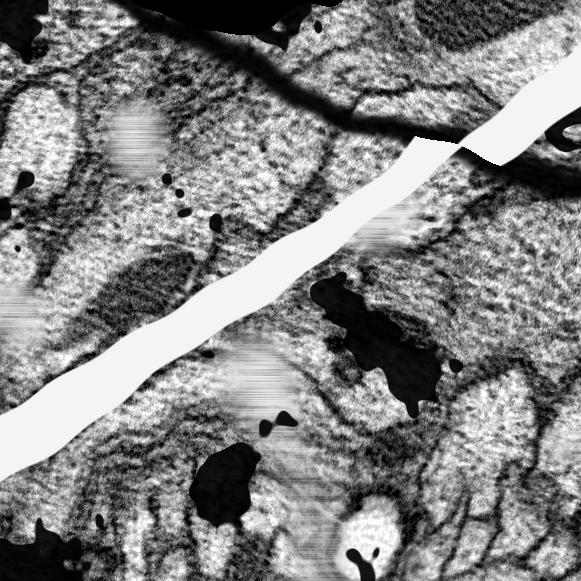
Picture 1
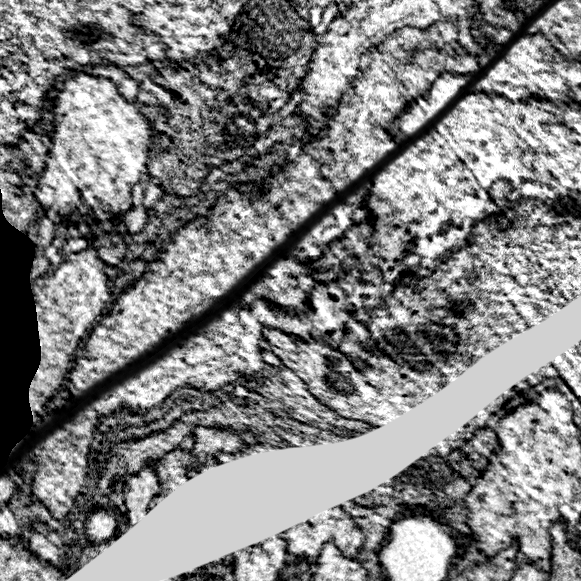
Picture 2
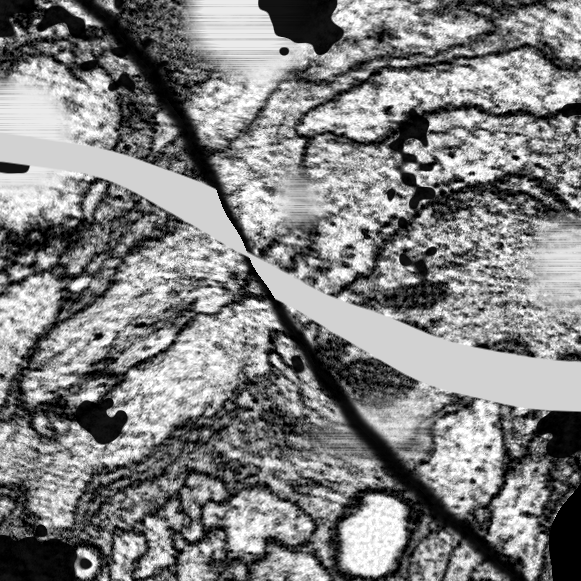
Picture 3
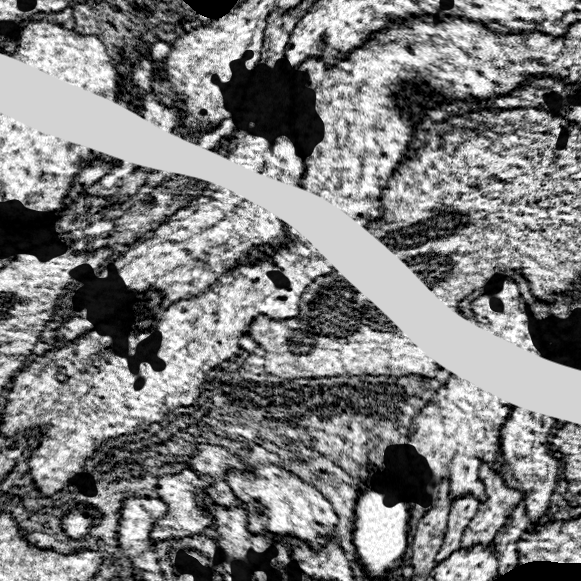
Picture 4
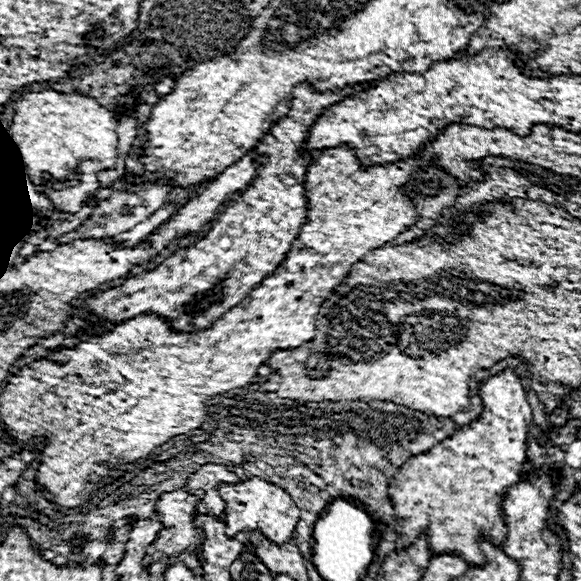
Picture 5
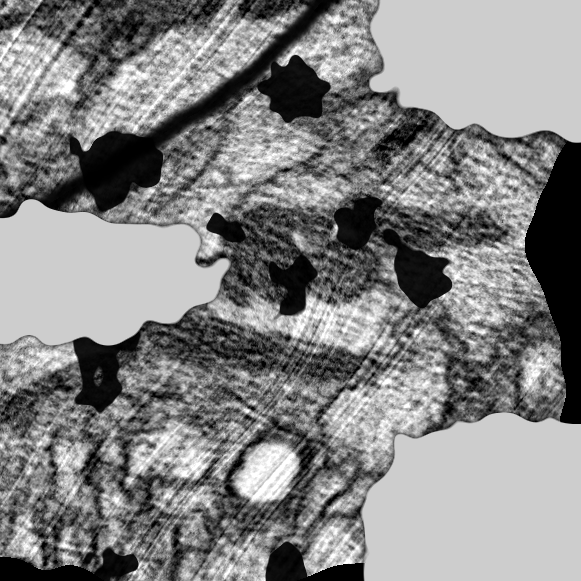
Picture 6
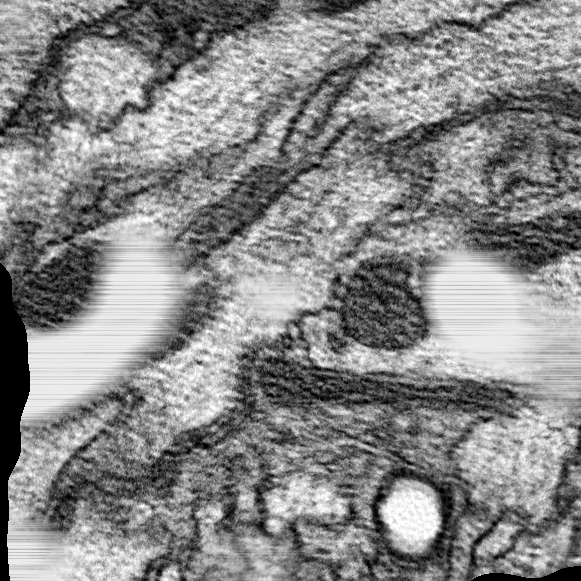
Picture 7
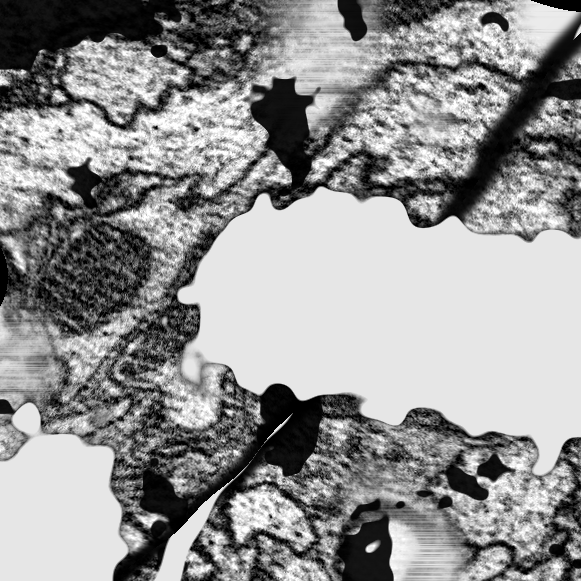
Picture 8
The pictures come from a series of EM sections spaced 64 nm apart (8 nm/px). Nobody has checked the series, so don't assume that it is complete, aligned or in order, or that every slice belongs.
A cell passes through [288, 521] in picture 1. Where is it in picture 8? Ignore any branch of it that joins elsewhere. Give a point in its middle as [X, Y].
[268, 510]

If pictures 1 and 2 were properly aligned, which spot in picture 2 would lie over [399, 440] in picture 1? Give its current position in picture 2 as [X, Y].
[435, 466]

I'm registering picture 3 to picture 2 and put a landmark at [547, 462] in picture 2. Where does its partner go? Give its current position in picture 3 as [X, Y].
[468, 454]

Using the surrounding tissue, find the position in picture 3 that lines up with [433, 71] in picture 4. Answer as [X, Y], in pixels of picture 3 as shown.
[440, 165]

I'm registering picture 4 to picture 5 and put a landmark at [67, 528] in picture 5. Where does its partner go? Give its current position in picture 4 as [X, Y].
[64, 506]

